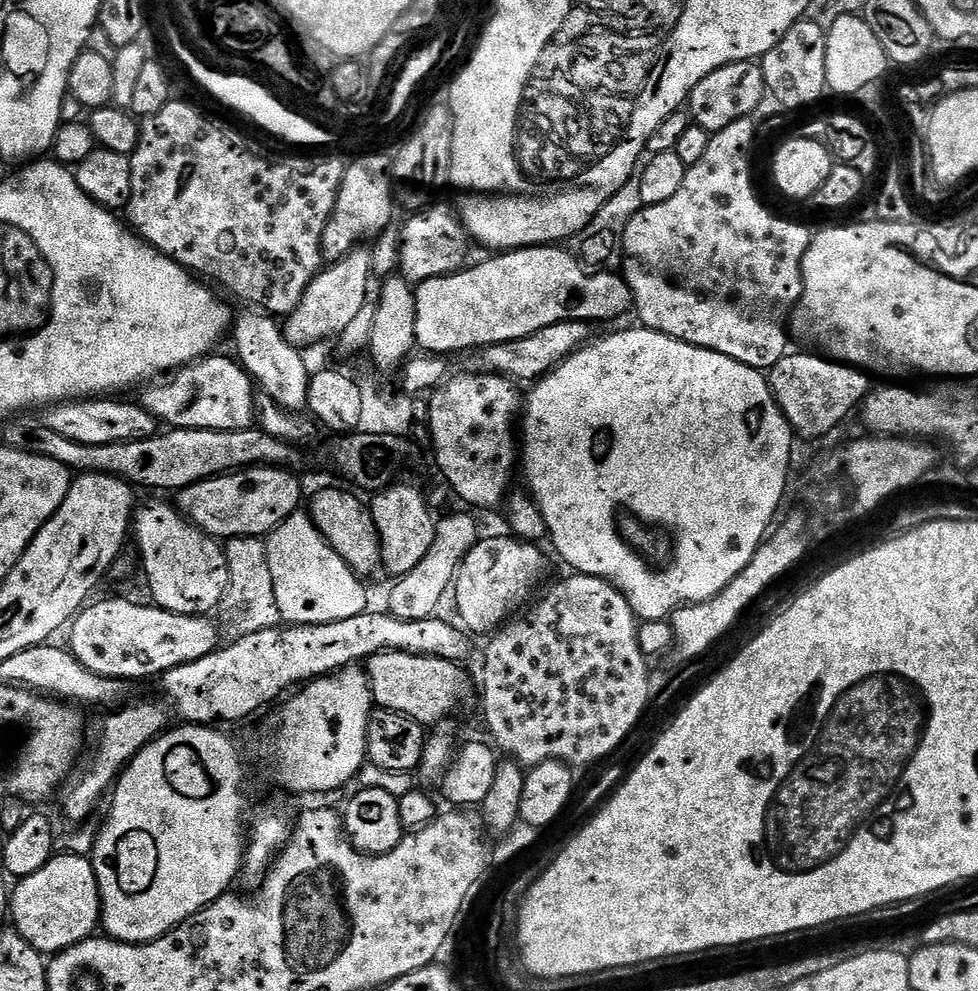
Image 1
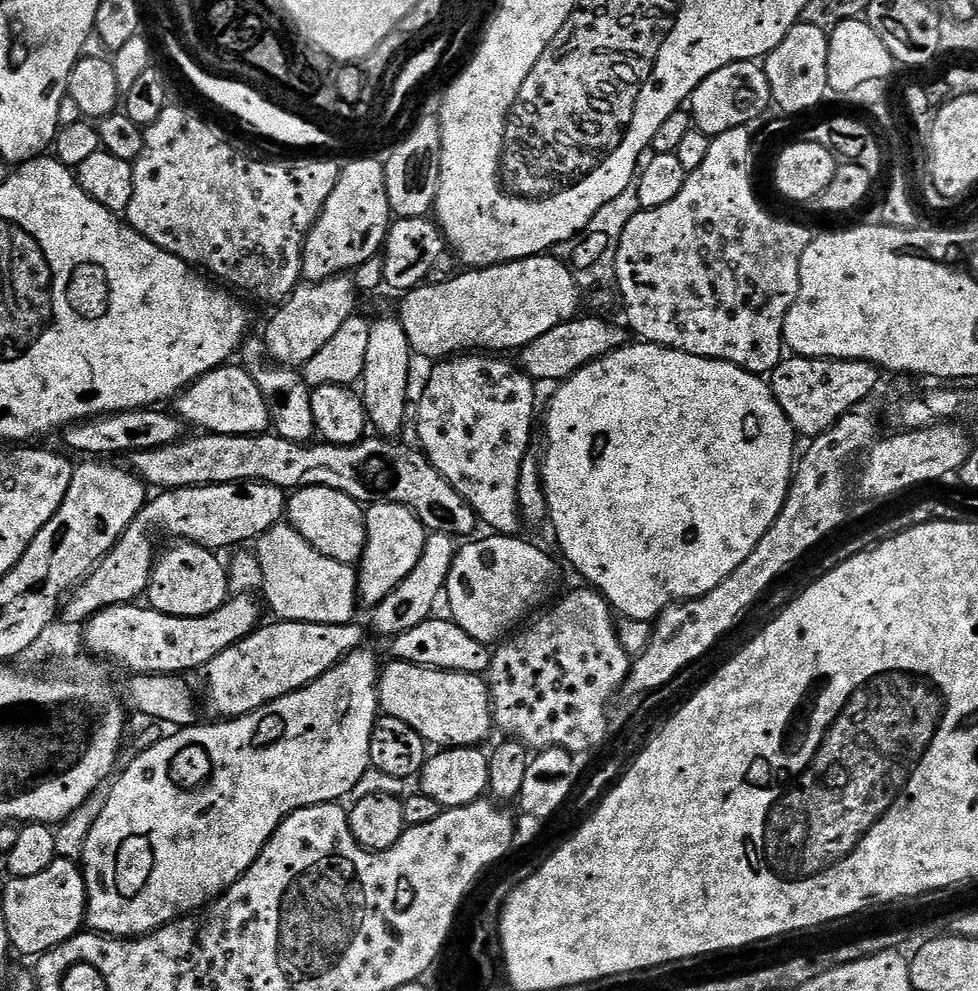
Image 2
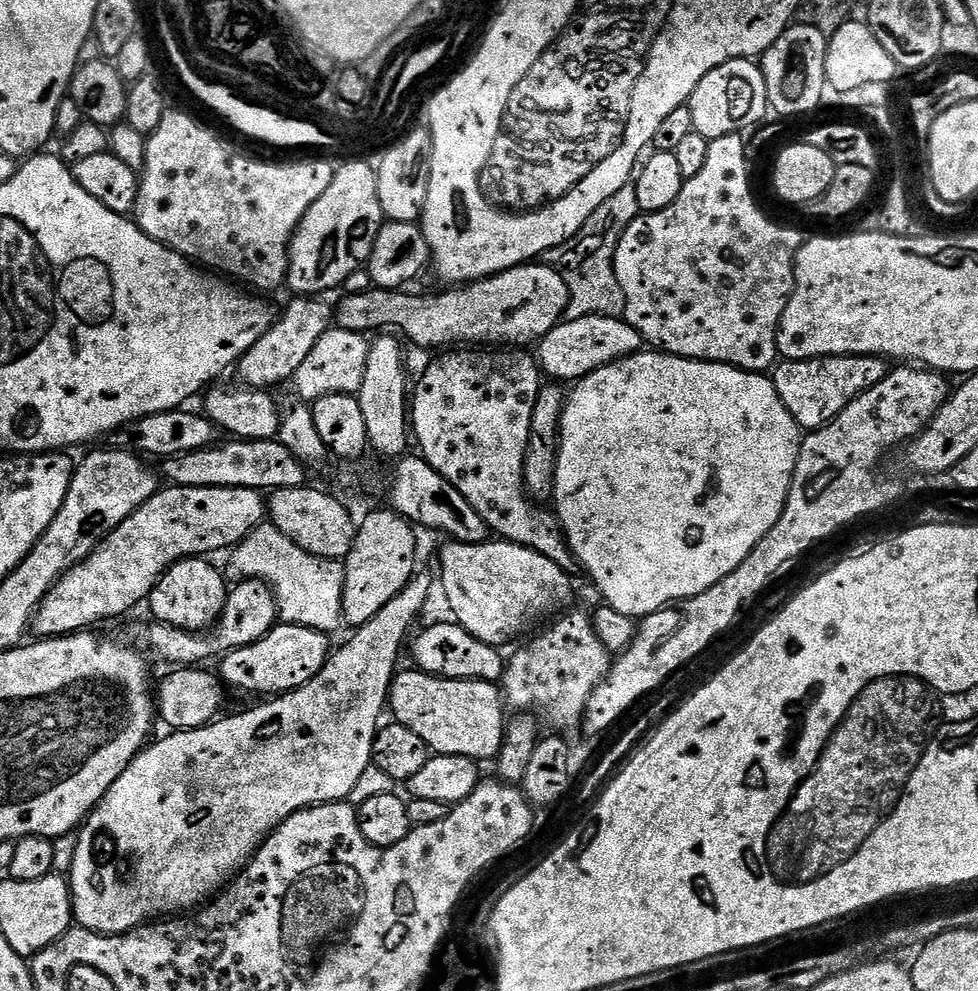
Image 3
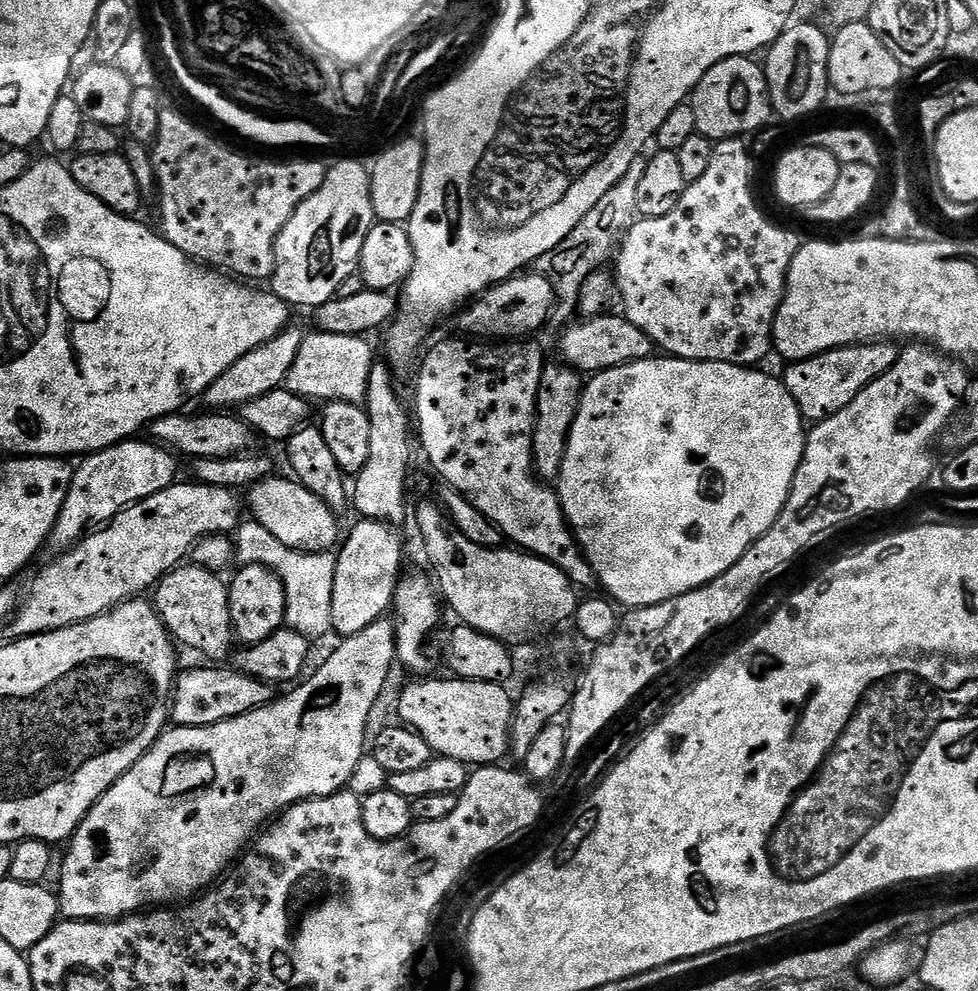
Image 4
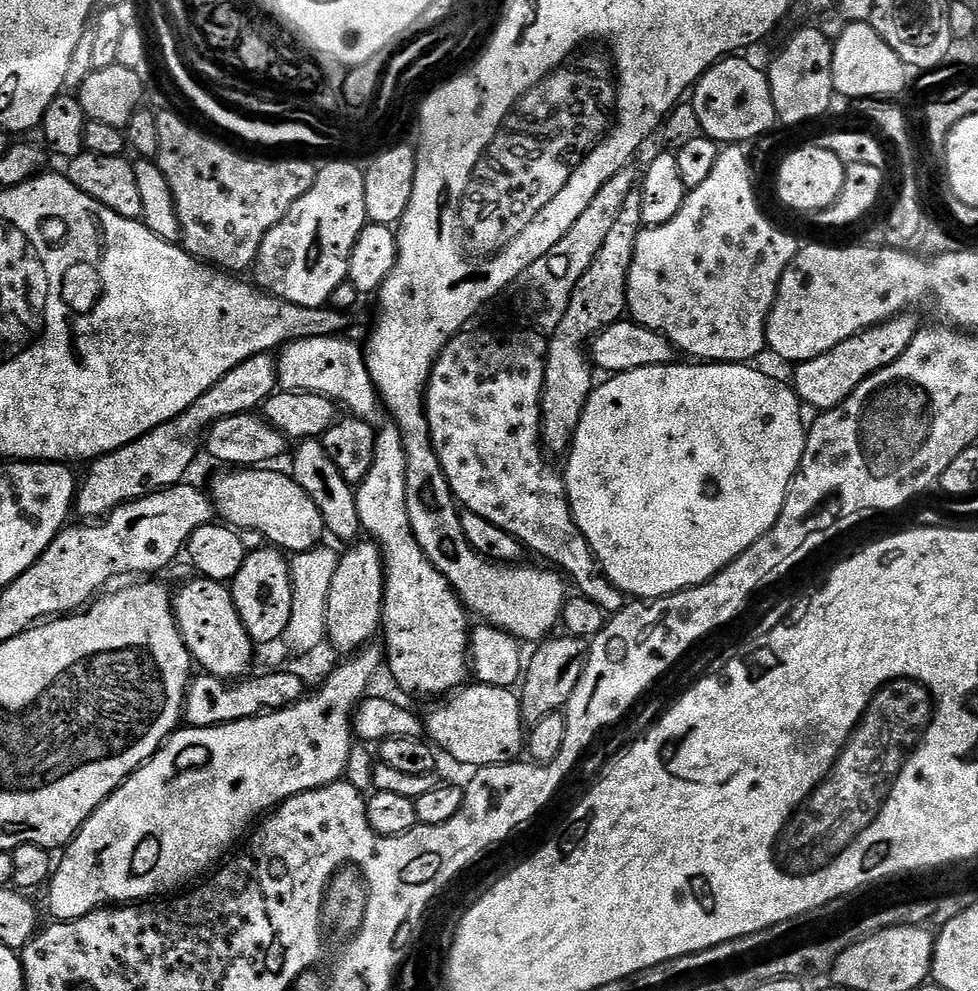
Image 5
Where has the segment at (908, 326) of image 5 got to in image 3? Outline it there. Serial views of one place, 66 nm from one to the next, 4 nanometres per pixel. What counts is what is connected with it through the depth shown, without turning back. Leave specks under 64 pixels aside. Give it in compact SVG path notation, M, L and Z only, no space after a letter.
M817 356L815 360L784 360L777 363L770 379L778 390L778 398L782 398L786 410L790 410L801 430L815 430L838 418L838 414L842 414L854 398L878 386L889 371L889 361L878 356Z

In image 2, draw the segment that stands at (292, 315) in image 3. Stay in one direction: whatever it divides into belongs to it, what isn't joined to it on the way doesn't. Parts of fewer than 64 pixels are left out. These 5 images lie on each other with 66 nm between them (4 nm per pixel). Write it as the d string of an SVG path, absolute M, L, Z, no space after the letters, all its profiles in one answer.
M348 274L297 284L296 289L277 307L280 309L269 318L268 325L264 328L262 339L267 355L275 363L297 370L303 369L326 346L326 342L338 333L342 324L354 315L357 311L356 299L356 281Z

